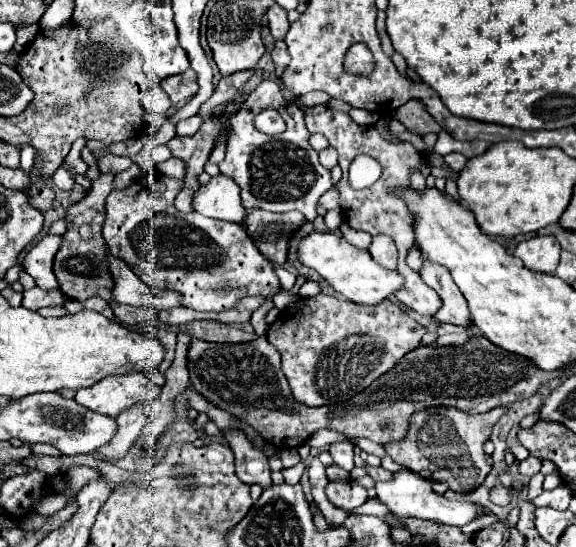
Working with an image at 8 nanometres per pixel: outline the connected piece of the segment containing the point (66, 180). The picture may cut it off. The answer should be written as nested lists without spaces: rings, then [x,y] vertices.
[[[58,167],[58,171],[54,173],[54,183],[56,183],[60,189],[64,189],[64,191],[72,191],[72,187],[74,187],[72,175],[70,175],[66,169],[62,169],[62,167]]]

